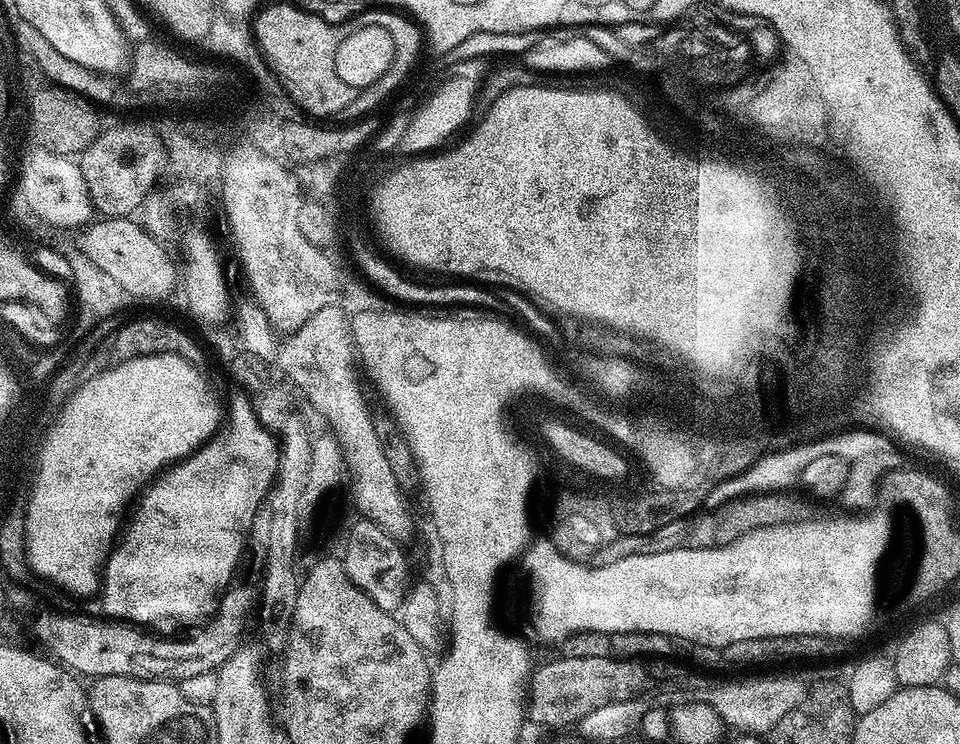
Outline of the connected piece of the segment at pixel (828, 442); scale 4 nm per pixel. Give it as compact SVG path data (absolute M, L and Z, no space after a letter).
M850 428L838 433L840 434L828 438L771 450L759 457L747 470L768 472L768 487L772 491L783 491L796 486L801 472L806 470L807 465L821 458L838 456L843 460L856 462L860 467L860 473L865 473L864 467L868 466L868 476L876 486L887 473L903 467L901 447L883 433L863 428Z

